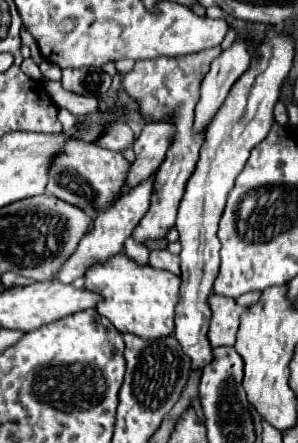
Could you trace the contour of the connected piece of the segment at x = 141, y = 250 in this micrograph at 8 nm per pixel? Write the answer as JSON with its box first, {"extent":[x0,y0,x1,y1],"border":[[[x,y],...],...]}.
{"extent":[124,235,148,263],"border":[[[132,235],[124,241],[124,253],[128,253],[130,257],[136,259],[136,263],[148,263],[148,247],[140,241],[136,241]]]}

